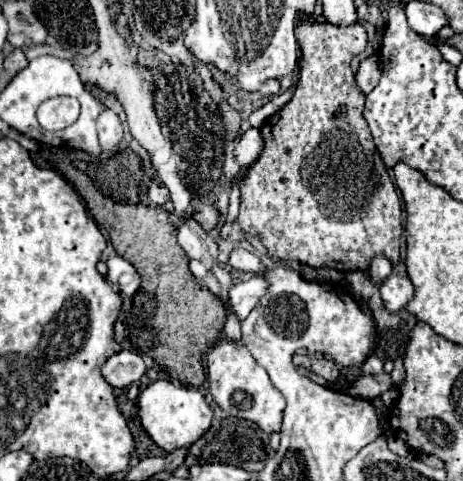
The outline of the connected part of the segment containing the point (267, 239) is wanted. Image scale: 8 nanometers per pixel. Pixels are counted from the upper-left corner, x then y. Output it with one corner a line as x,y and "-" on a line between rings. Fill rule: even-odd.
301,22
295,30
297,40
301,44
301,68
299,68
299,82
297,82
297,90
293,94
293,98
279,110
275,112
263,126
261,126
261,136
263,136
263,150
261,156
247,168
245,178
239,178
239,190
241,190
241,206
239,206
239,216
237,216
237,224
241,226
243,232
255,236
261,240
261,244
269,250
269,254
273,258
279,260
289,260
289,262
299,262
299,264
307,264
311,268
335,268
341,272
355,272
355,270
367,270
371,260
375,256
385,256
391,264
399,262
399,248
401,248
401,234
403,234
403,226
401,226
401,206
399,206
399,196
395,192
395,184
389,176
387,166
383,164
383,158
373,142
371,130
365,122
365,118
361,116
363,104
365,104
365,94
359,90
357,80
355,80
355,72
351,70
351,60
353,56
361,54
367,48
367,30
361,24
351,24
351,26
335,26
329,22
-
339,104
347,106
347,116
343,120
333,118
333,112
337,110

